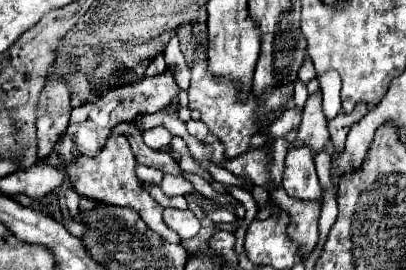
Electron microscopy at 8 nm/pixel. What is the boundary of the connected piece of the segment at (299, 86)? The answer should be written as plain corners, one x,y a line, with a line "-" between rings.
296,78
296,82
294,82
294,94
293,94
293,102
294,108
296,110
303,110
306,100
309,94
307,91
307,87

